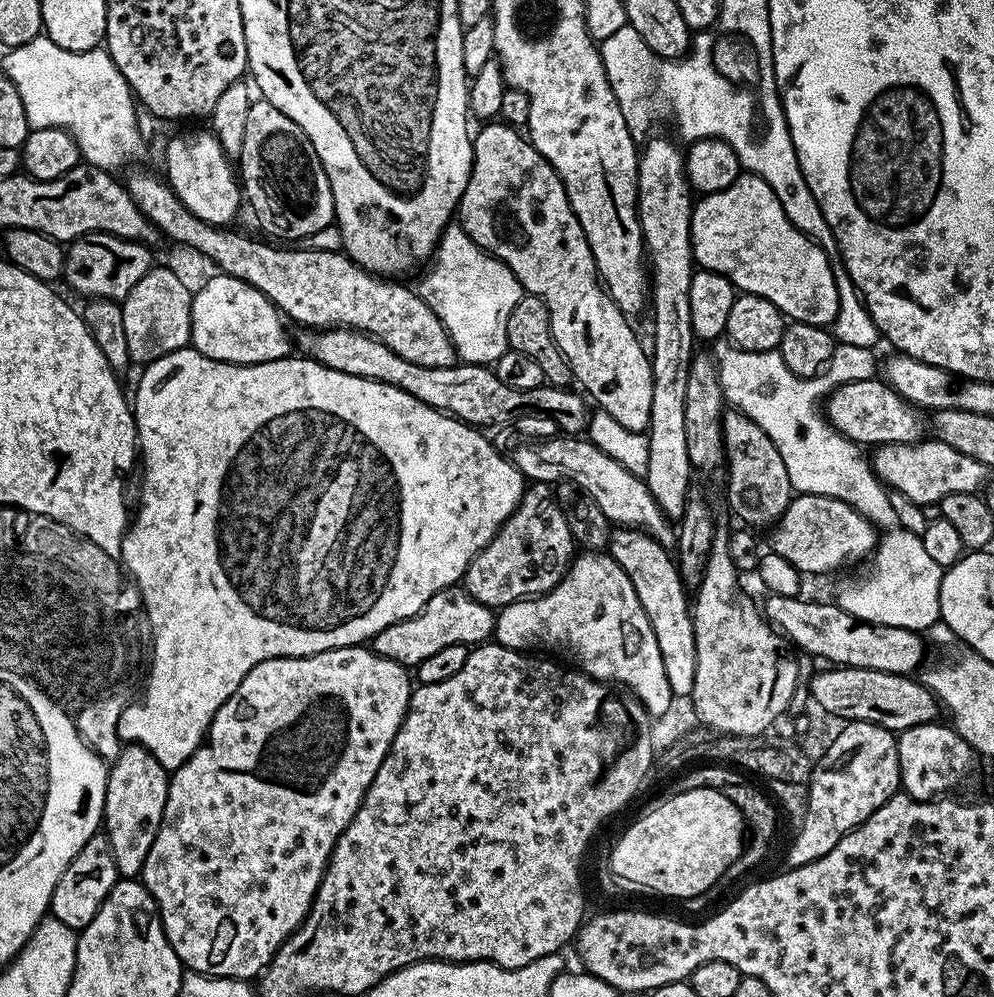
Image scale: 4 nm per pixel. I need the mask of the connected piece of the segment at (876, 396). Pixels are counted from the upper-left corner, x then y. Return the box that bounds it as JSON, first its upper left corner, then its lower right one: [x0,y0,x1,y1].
[826,378,926,446]

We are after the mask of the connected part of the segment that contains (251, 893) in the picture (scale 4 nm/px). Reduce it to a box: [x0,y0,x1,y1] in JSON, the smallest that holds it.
[142,646,414,981]

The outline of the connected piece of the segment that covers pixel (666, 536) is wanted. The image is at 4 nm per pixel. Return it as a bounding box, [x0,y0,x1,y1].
[510,434,677,546]

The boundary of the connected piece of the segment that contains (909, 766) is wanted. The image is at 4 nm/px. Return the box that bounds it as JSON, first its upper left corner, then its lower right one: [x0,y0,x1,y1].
[898,722,978,800]

